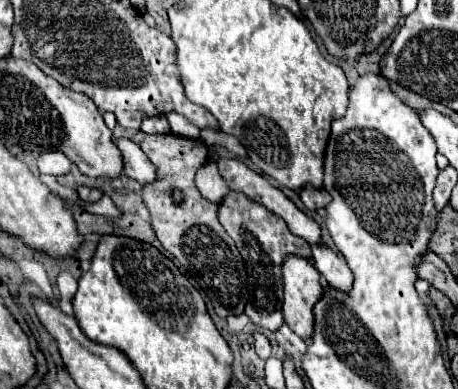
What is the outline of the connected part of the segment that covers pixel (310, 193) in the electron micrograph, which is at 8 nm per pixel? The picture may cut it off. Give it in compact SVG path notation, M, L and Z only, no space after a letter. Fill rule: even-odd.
M303 188L299 192L303 204L309 208L309 210L319 210L319 208L325 208L329 202L331 202L331 194L327 190L315 190L315 188Z

